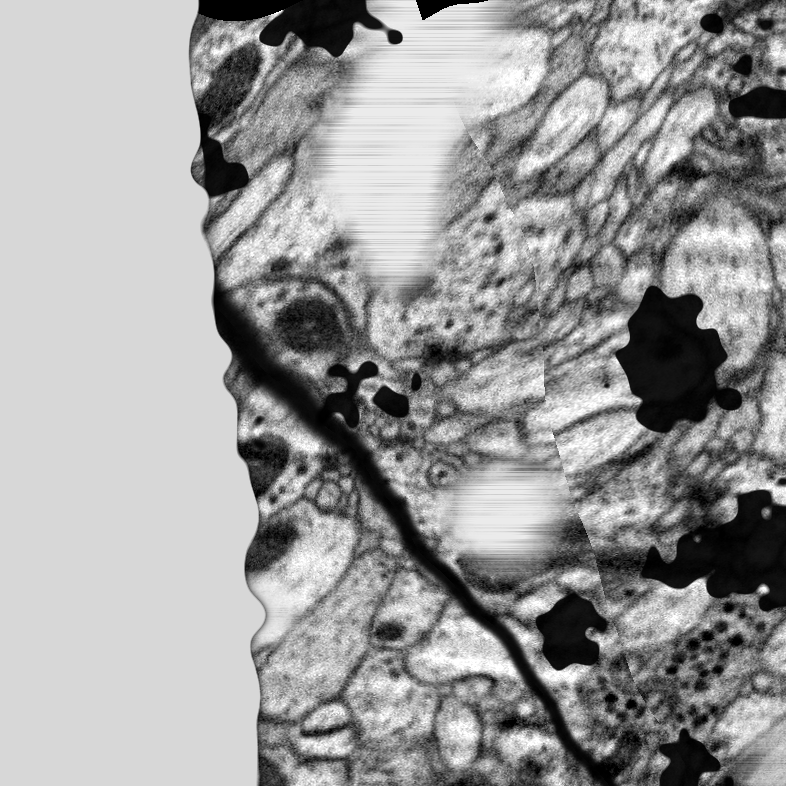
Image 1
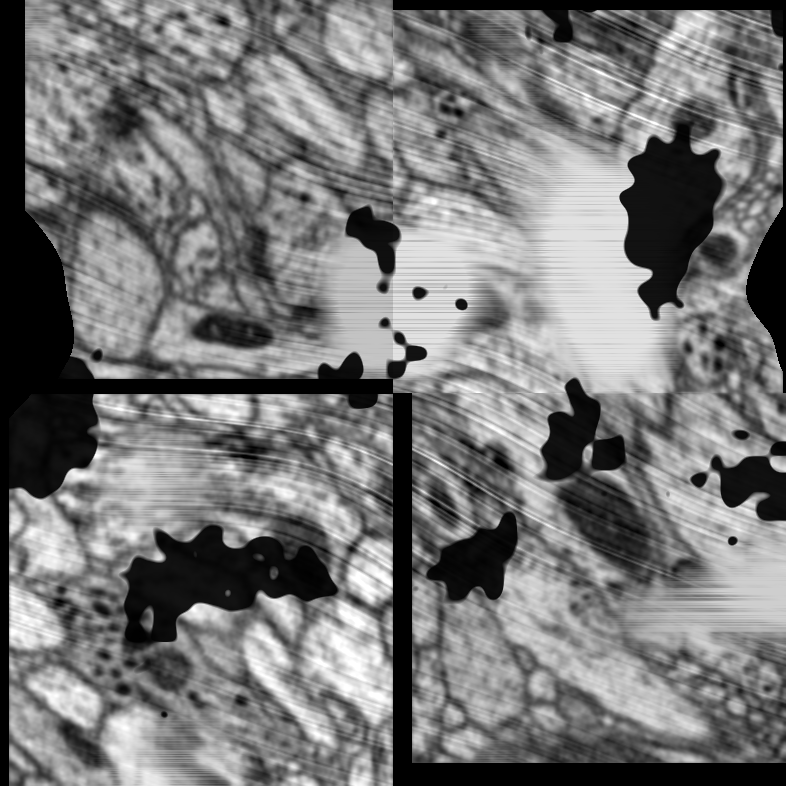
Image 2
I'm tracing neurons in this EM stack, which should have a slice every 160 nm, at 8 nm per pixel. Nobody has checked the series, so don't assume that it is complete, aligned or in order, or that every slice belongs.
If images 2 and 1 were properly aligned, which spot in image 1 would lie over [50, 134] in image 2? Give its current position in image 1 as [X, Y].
[763, 158]

